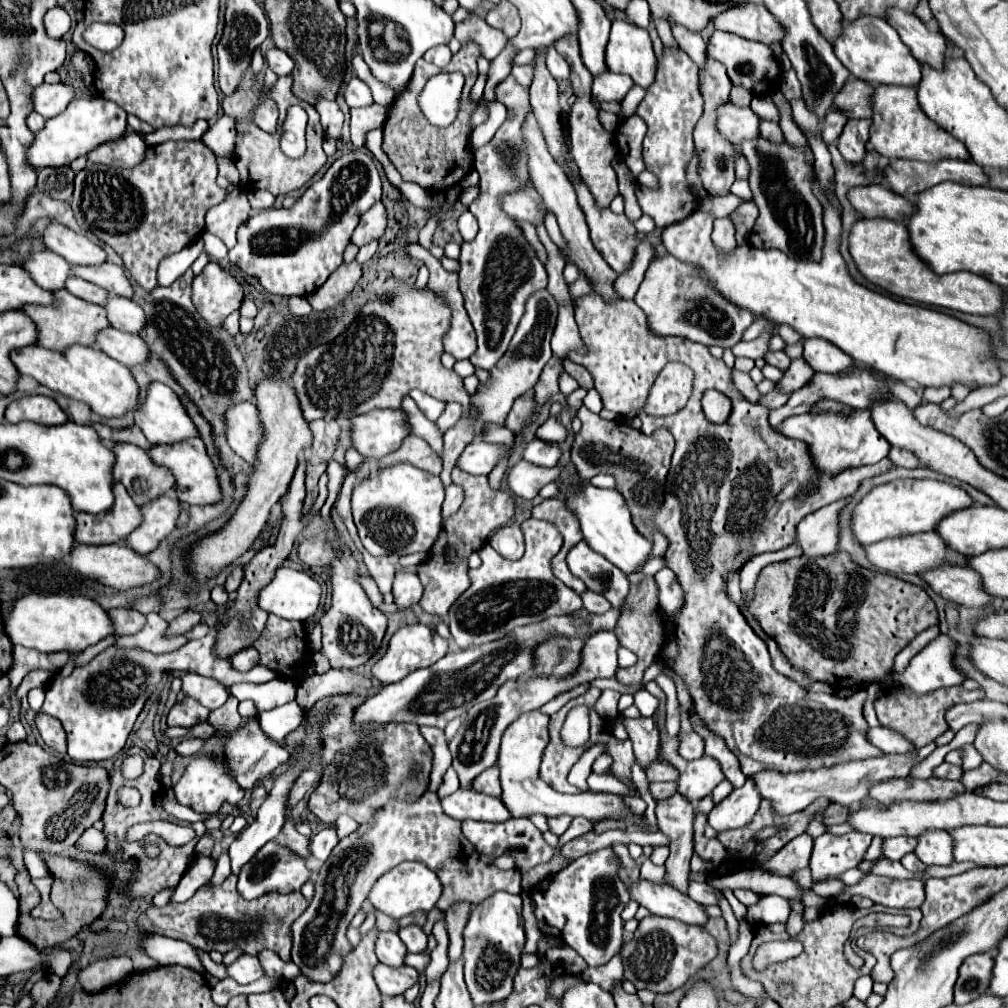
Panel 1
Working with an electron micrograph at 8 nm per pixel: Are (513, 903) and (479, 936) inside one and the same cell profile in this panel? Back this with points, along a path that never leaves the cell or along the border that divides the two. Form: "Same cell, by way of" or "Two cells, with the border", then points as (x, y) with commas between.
Same cell, by way of (495, 916)

